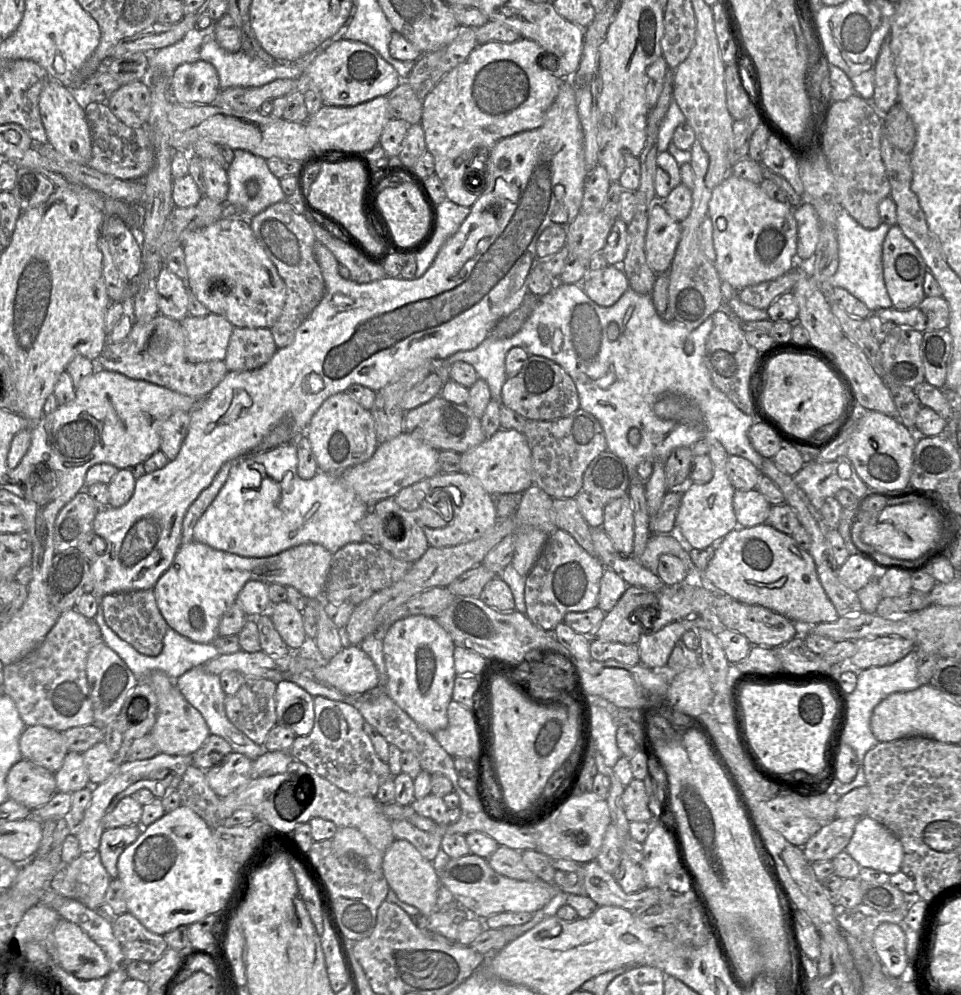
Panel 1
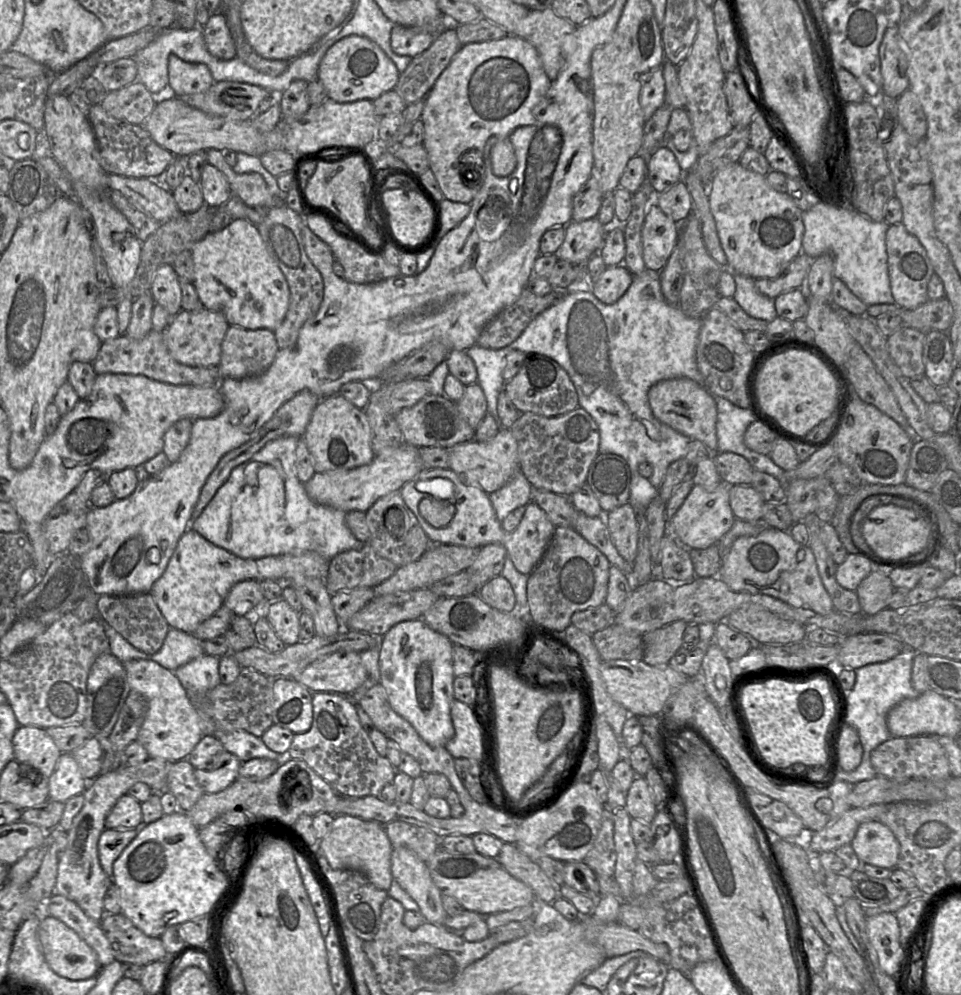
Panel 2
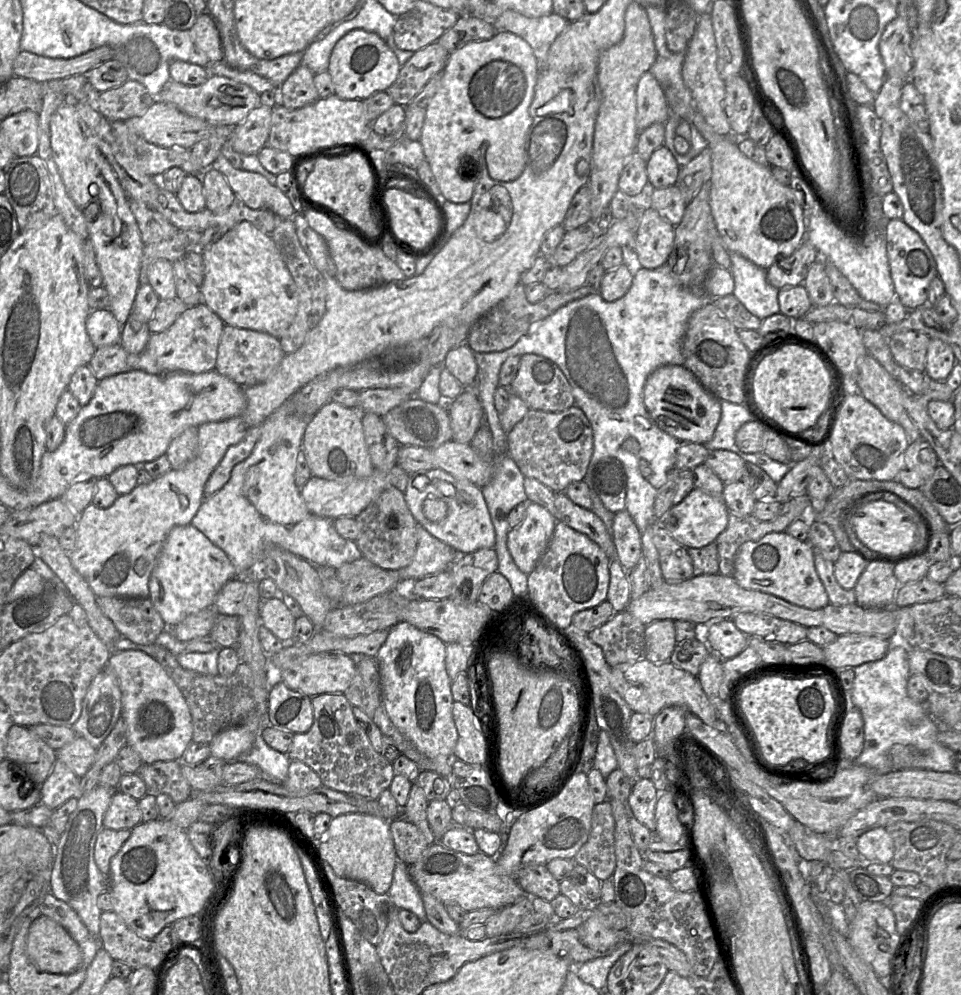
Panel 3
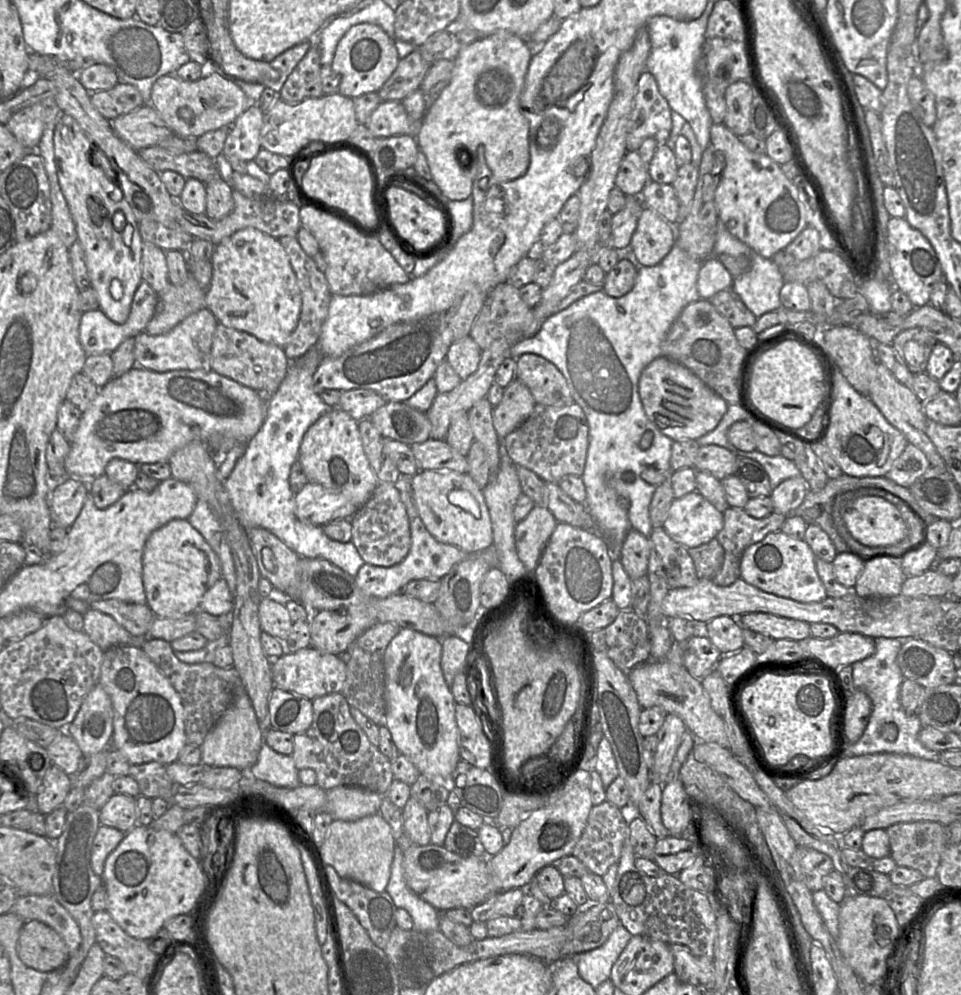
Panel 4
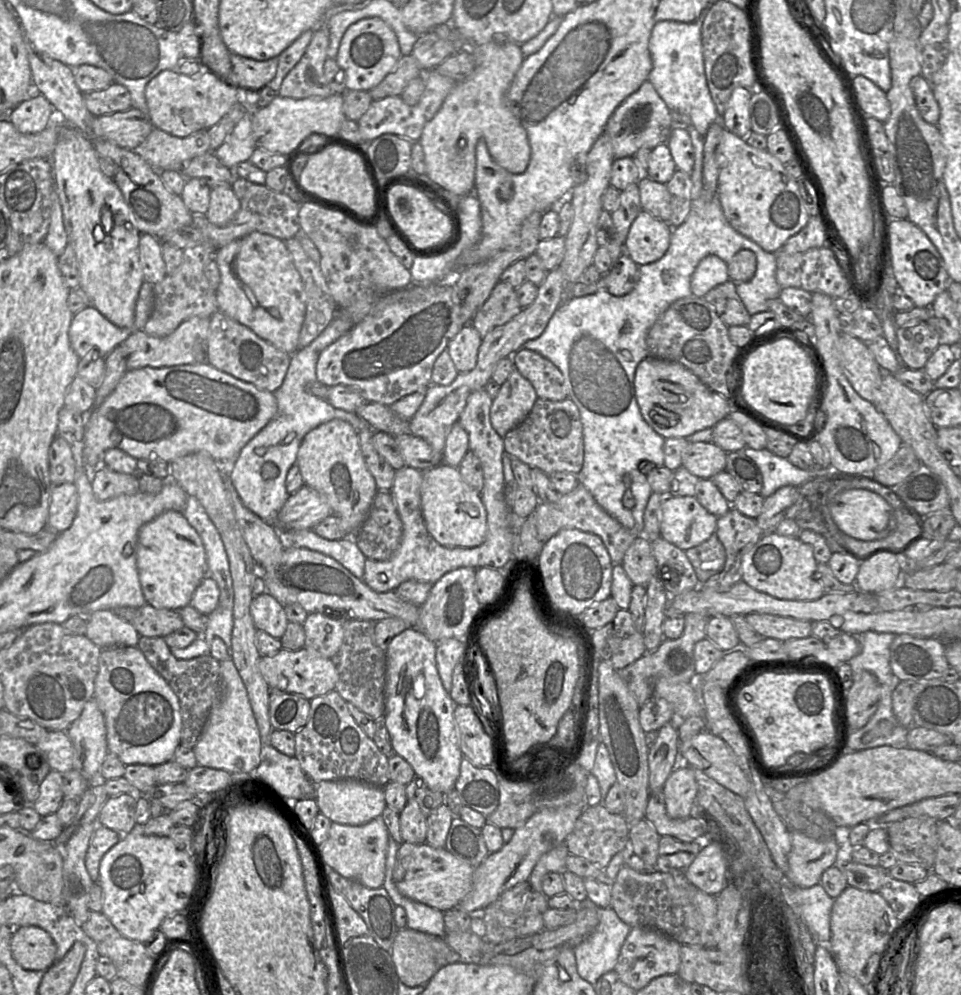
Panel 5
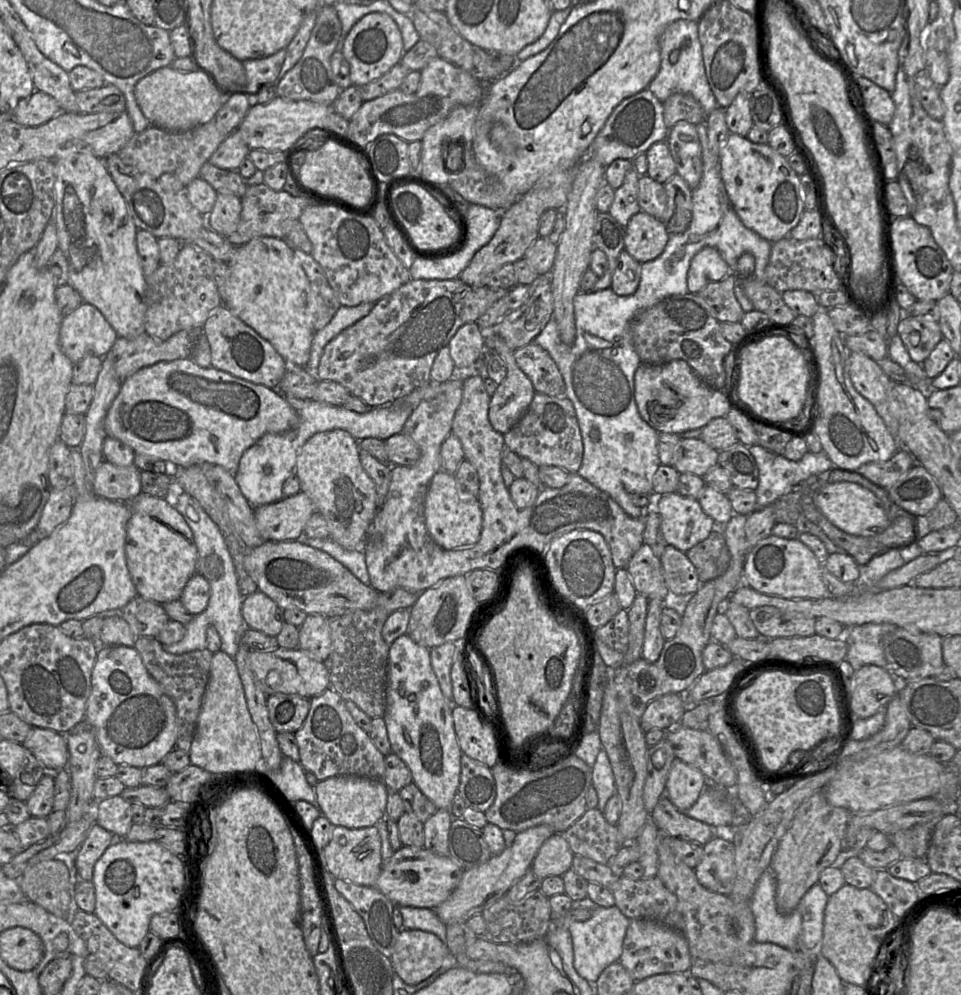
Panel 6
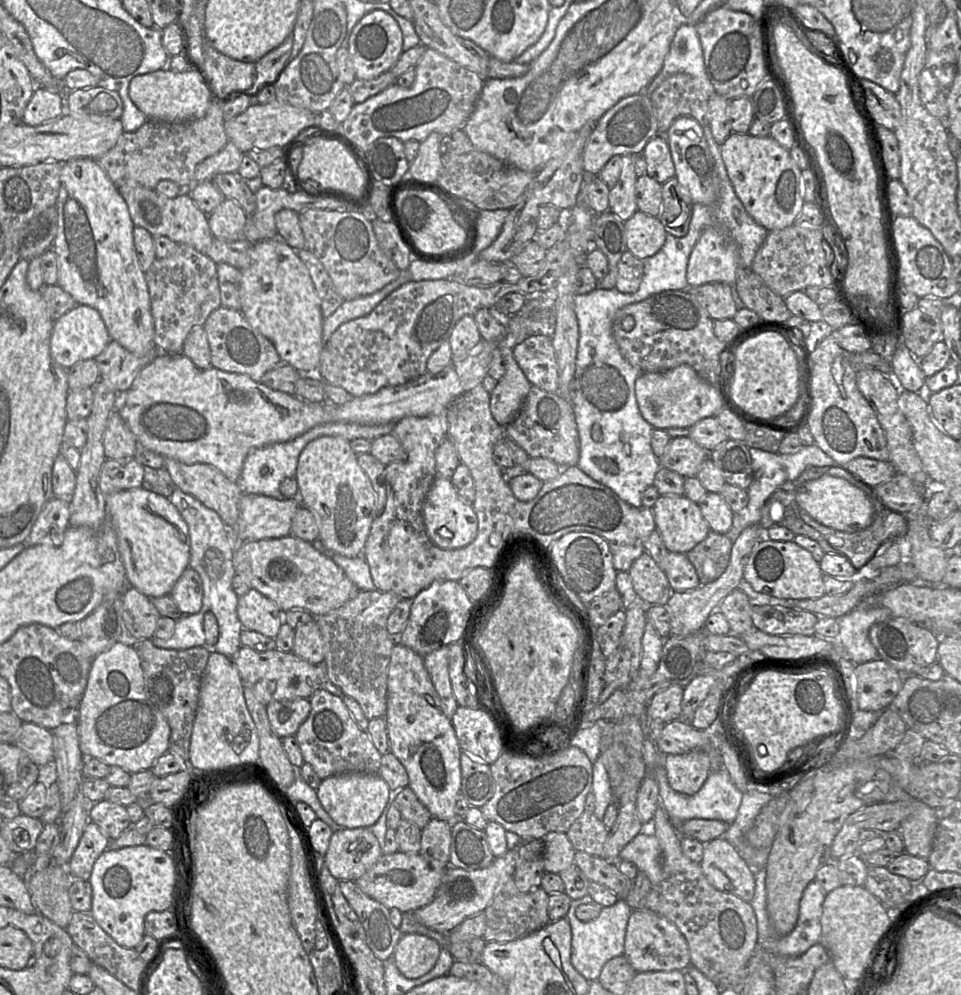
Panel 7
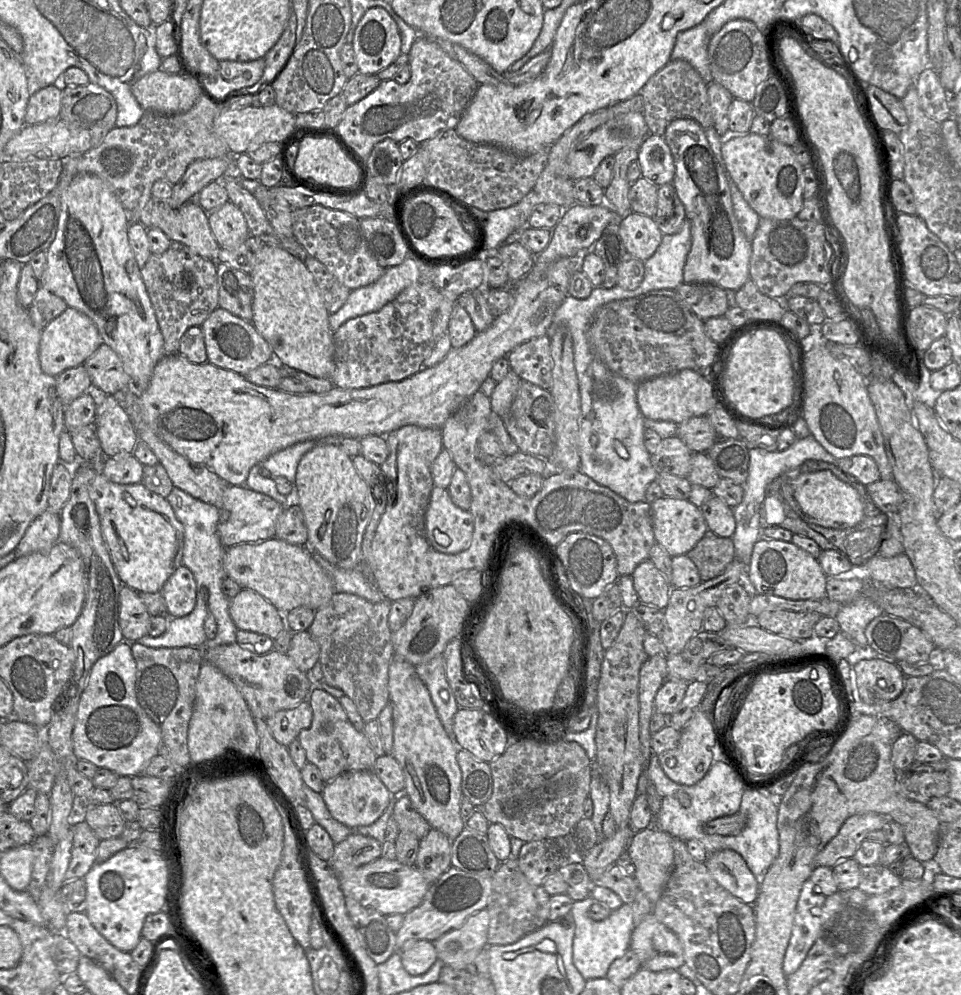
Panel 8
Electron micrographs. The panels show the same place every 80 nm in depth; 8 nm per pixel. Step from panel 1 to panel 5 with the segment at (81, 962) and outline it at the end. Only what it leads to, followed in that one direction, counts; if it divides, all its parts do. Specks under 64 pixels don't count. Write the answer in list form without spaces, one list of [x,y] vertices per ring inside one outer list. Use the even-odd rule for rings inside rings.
[[[38,926],[15,928],[10,949],[14,960],[30,971],[46,971],[54,964],[57,951],[50,934]]]

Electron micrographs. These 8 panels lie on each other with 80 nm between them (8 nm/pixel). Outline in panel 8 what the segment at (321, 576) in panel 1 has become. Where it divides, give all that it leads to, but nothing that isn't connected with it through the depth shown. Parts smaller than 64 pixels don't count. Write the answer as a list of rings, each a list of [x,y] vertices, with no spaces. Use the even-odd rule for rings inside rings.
[[[98,465],[89,495],[99,516],[101,532],[112,562],[123,585],[137,592],[159,592],[169,577],[182,565],[184,528],[168,500],[137,484],[109,481]]]

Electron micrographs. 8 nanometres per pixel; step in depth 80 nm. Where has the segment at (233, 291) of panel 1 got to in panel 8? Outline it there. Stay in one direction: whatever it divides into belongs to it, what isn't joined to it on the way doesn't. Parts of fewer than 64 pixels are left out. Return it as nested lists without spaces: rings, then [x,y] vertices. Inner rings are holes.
[[[264,244],[250,276],[254,288],[251,322],[271,347],[276,361],[316,378],[331,379],[334,372],[334,331],[328,322],[330,314],[304,261],[282,248]]]

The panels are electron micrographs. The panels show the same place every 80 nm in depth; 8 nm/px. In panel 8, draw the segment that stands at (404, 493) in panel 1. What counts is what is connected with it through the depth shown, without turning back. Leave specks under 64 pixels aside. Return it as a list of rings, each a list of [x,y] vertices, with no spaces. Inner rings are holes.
[[[434,486],[425,512],[426,536],[439,552],[456,554],[472,540],[474,517],[455,505],[447,488]]]

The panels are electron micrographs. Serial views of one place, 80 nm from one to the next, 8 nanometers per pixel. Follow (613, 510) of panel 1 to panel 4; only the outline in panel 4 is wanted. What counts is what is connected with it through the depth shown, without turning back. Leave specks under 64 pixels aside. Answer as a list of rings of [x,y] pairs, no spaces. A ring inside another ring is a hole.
[[[631,529],[624,539],[619,558],[615,559],[620,560],[628,576],[634,580],[647,575],[651,549],[649,538]]]

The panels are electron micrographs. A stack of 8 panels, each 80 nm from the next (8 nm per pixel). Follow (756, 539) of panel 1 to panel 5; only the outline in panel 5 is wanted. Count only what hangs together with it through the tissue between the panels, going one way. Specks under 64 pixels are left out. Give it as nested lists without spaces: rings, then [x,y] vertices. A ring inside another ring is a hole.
[[[775,531],[764,536],[743,556],[742,580],[750,587],[785,600],[817,600],[826,594],[810,545],[799,538],[786,537]]]

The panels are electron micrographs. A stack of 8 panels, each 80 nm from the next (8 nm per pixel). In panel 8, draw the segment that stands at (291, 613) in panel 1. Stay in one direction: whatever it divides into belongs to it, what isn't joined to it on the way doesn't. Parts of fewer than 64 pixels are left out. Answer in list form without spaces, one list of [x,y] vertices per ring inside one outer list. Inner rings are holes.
[[[243,588],[230,599],[229,614],[237,629],[275,639],[287,627],[286,612],[279,611],[258,592]]]

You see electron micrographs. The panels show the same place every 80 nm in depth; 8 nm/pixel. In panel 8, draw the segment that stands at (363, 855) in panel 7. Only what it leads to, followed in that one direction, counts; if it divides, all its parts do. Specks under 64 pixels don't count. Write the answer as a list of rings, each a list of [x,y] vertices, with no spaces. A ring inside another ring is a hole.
[[[356,831],[342,842],[335,844],[334,853],[329,860],[337,876],[350,873],[357,868],[381,857],[382,844],[375,838]]]

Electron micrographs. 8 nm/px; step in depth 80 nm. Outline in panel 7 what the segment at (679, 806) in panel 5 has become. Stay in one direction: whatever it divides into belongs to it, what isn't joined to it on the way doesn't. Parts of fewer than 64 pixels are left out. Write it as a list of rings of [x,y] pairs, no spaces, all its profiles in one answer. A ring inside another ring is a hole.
[[[692,750],[685,754],[664,755],[664,768],[673,790],[694,795],[711,773],[711,761],[706,752]]]

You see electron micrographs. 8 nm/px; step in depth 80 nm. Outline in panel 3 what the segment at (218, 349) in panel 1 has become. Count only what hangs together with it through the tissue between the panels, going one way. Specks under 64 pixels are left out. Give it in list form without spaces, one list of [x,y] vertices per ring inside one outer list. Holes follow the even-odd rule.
[[[203,302],[185,310],[175,322],[165,331],[150,335],[145,351],[155,361],[158,368],[171,372],[204,373],[214,370],[217,360],[219,341],[225,324],[220,317]]]

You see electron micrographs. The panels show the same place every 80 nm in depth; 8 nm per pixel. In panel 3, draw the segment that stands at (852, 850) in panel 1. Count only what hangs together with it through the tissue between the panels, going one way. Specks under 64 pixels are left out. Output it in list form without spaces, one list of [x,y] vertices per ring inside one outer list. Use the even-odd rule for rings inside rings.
[[[877,827],[857,838],[857,848],[866,863],[891,863],[894,842],[885,827]]]

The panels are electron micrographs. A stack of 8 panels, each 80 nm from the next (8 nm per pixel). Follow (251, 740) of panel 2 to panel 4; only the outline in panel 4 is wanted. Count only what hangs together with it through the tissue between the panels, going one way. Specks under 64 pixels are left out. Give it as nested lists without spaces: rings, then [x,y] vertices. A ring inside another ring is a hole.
[[[263,740],[257,762],[250,768],[249,775],[278,787],[296,788],[301,785],[298,771],[291,755],[277,753]]]

